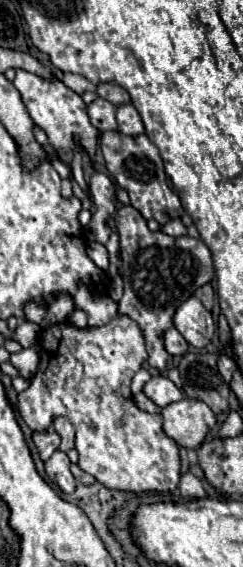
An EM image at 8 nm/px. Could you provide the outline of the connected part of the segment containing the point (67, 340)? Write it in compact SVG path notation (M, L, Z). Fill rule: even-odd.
M115 315L109 323L101 325L101 327L85 327L85 329L79 329L75 327L73 323L69 321L63 321L63 323L57 323L49 329L41 329L39 335L37 335L37 347L39 347L39 365L37 365L37 371L35 375L31 377L31 383L25 391L21 391L17 395L17 411L21 415L21 419L33 429L33 431L45 431L47 429L47 423L51 423L55 417L65 417L73 423L75 427L75 449L79 451L79 467L87 473L91 473L99 483L103 483L105 487L109 489L119 489L119 491L175 491L177 483L179 483L179 467L181 467L181 461L179 461L179 447L177 443L167 437L161 429L161 415L151 415L151 413L145 413L141 411L137 405L135 405L135 399L131 395L131 379L133 375L141 369L141 365L147 361L147 349L145 349L145 341L143 341L143 335L139 331L139 327L135 327L135 321L127 315Z

